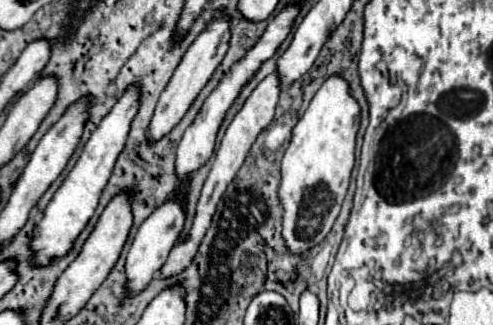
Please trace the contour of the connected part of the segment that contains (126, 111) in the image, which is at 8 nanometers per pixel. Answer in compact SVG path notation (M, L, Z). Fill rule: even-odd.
M130 85L122 93L122 97L116 101L112 111L102 119L102 123L92 133L92 137L88 139L78 163L74 165L74 169L70 171L70 175L66 177L66 181L62 183L62 187L58 189L58 193L54 195L50 205L46 207L44 217L36 223L32 249L36 251L38 265L46 265L54 257L66 255L72 249L74 237L78 237L78 233L86 227L86 223L94 215L96 205L98 205L98 197L110 179L110 173L114 169L118 155L122 153L122 149L126 145L126 137L128 137L130 125L138 113L138 109L140 109L140 87Z

